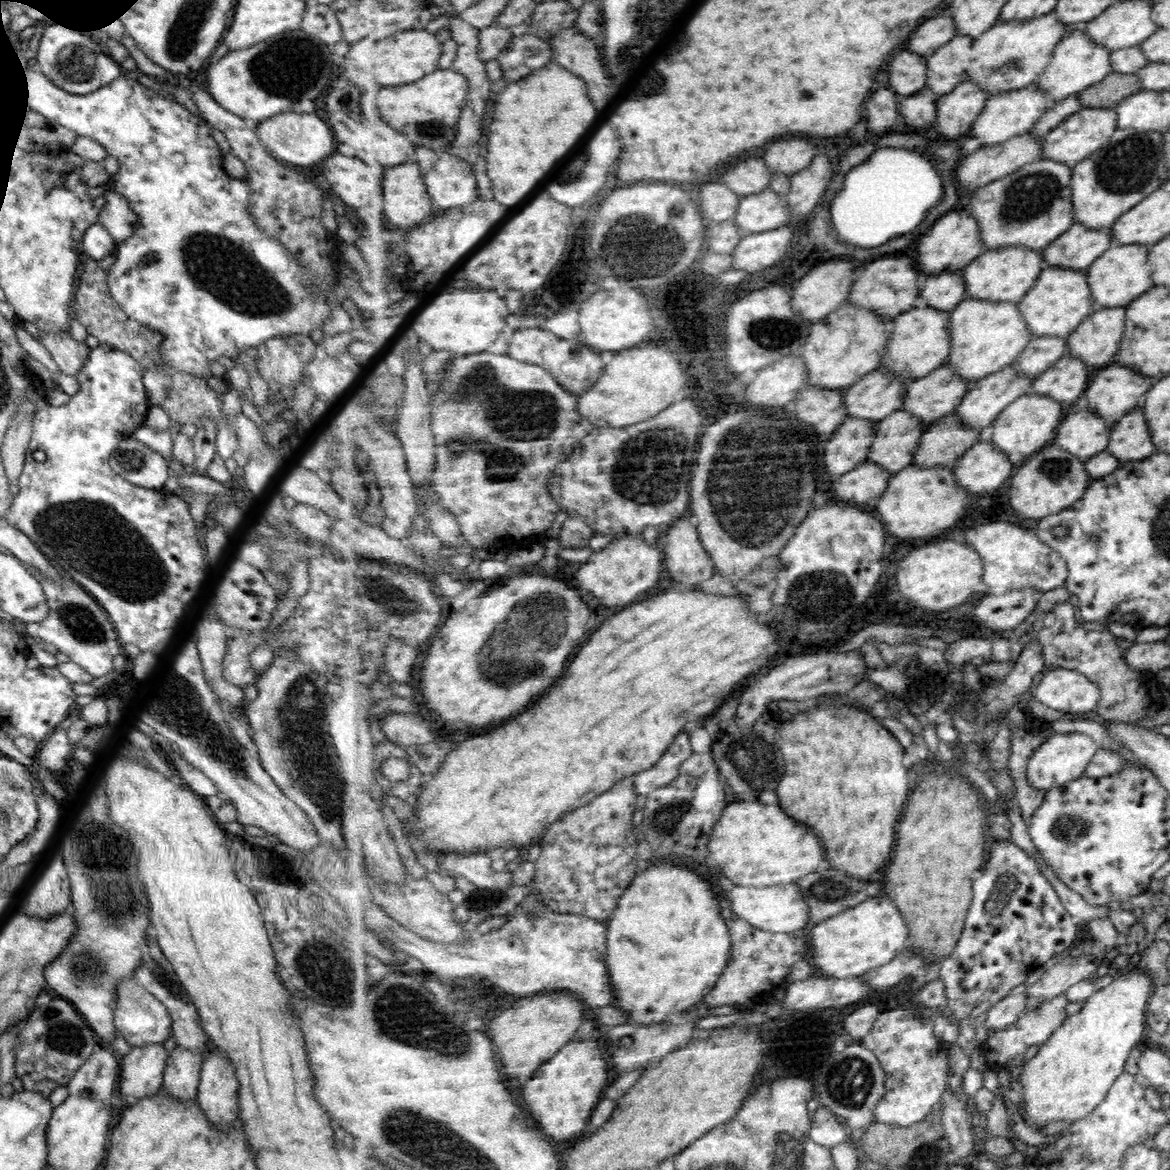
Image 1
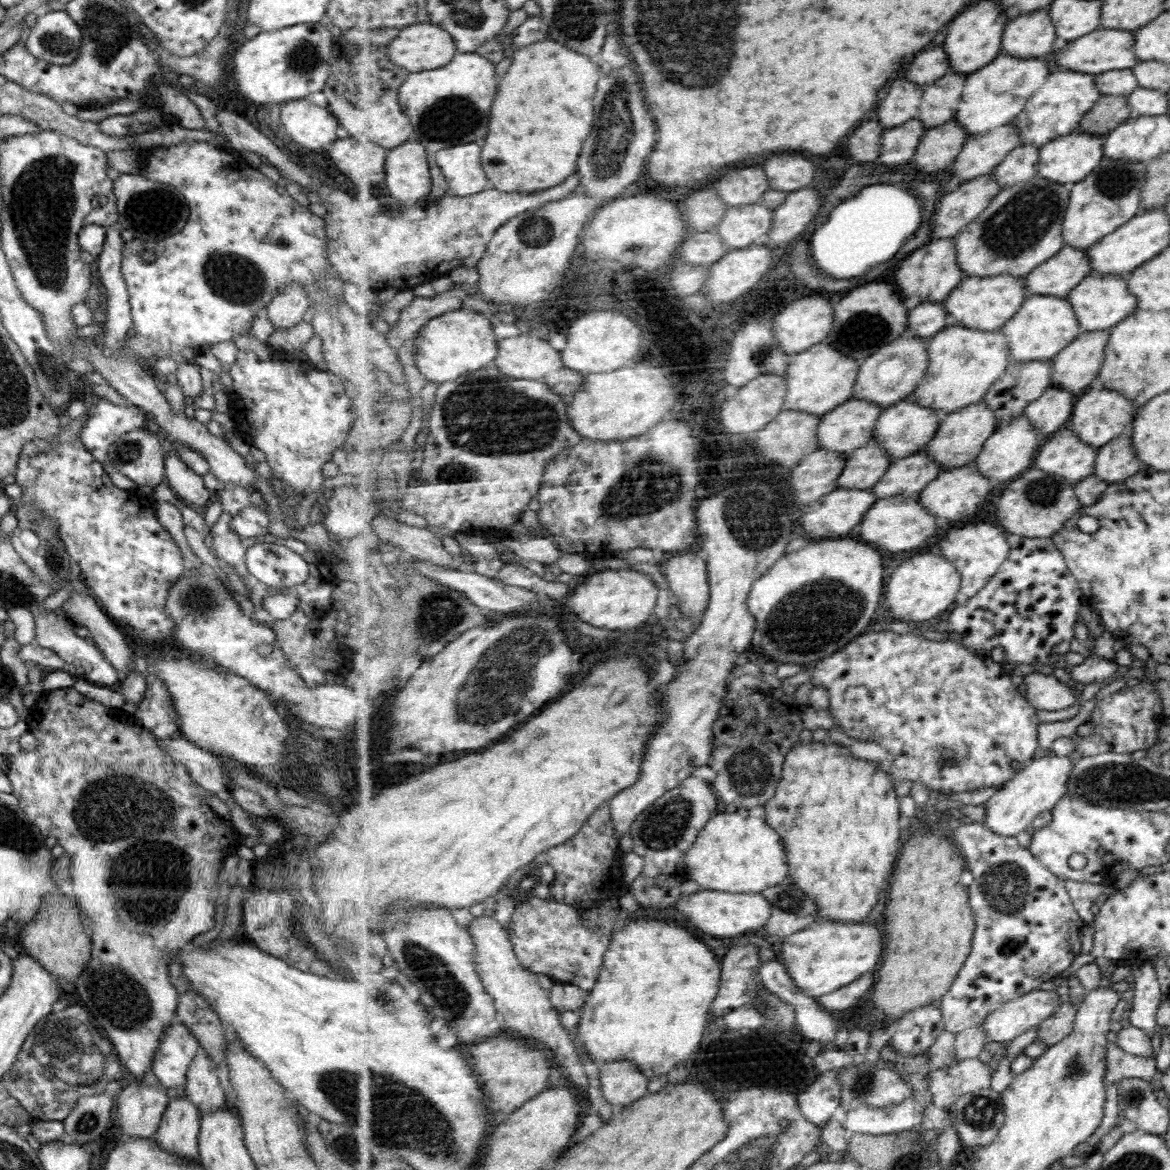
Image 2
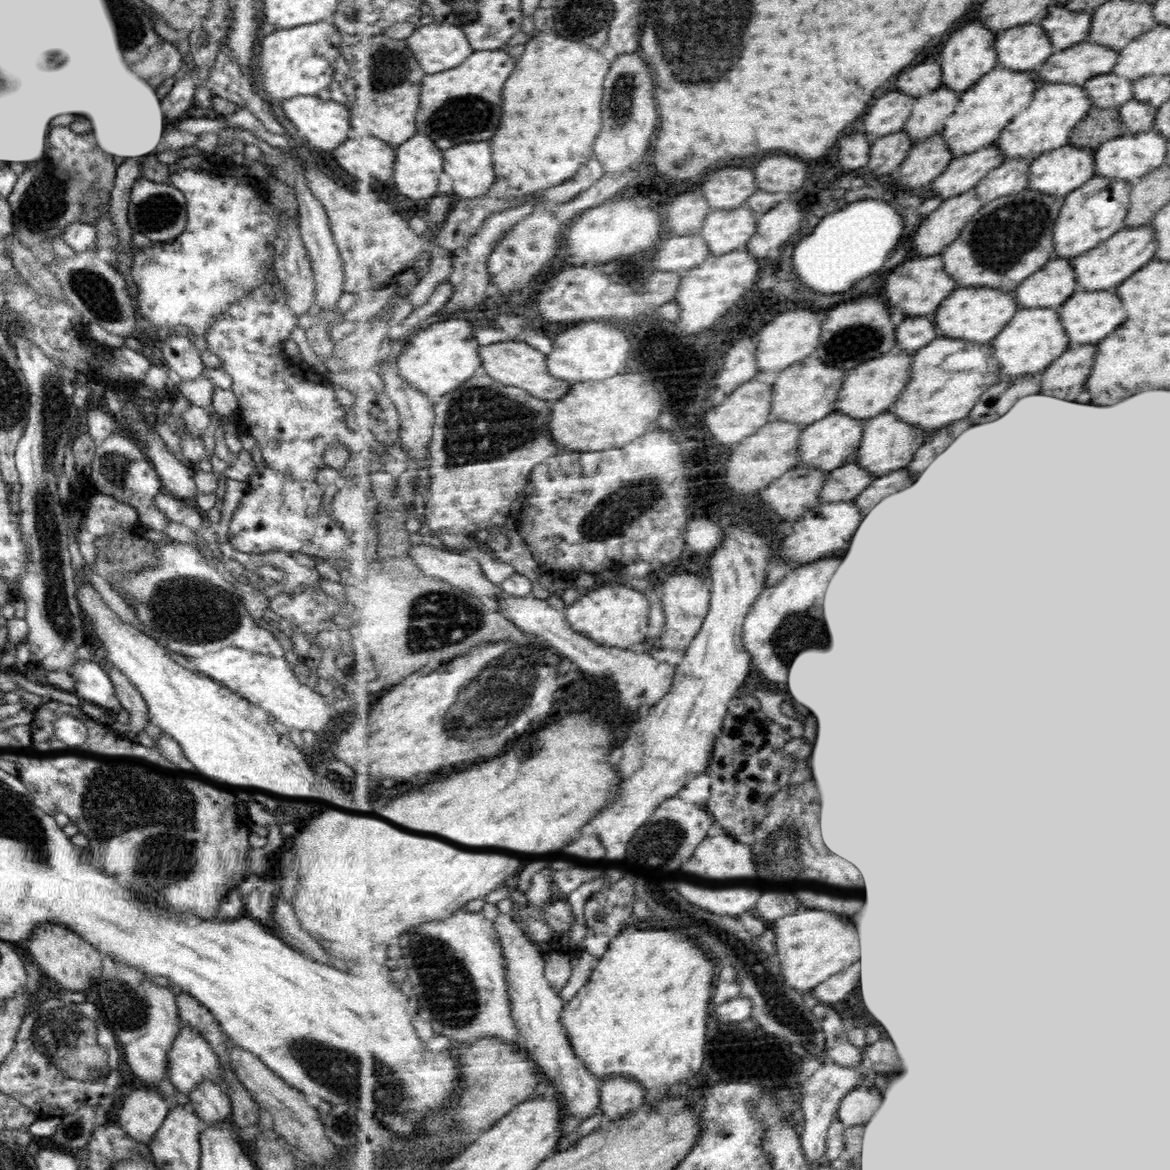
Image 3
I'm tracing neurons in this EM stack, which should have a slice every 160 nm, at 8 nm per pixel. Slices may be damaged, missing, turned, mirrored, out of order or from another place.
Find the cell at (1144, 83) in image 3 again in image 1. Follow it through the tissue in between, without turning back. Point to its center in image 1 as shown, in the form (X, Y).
(1166, 47)

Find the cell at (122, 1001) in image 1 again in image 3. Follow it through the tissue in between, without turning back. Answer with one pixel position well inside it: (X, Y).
(192, 1060)

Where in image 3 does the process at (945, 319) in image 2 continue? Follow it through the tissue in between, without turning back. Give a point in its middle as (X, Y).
(914, 333)

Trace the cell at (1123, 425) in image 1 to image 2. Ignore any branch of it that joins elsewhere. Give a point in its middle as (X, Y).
(1118, 463)

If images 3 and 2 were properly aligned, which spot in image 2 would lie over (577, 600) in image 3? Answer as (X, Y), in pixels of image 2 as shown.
(578, 592)

